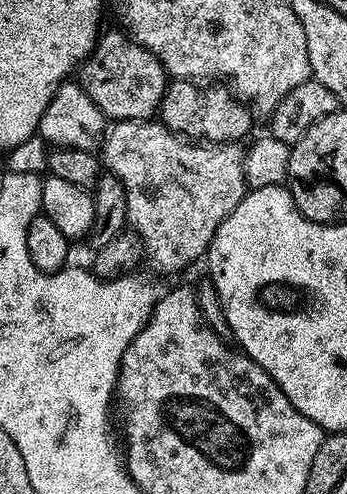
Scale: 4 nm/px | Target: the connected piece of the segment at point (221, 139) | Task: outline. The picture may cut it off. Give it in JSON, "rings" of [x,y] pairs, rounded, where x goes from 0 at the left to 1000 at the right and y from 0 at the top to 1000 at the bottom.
{"rings":[[[562,164],[484,166],[481,184],[452,227],[473,257],[550,285],[602,289],[689,289],[723,265],[729,233],[669,186],[643,172],[576,172]]]}

